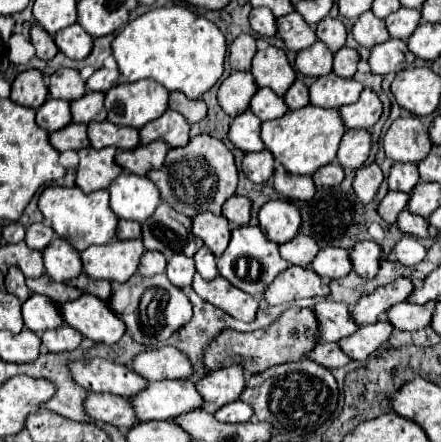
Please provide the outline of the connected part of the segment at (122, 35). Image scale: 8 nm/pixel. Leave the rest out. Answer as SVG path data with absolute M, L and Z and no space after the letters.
M163 6L163 8L155 8L135 20L131 20L115 36L115 40L111 42L111 50L117 60L119 72L123 74L123 78L127 82L151 78L151 80L163 84L169 92L177 90L177 92L183 92L187 98L201 98L223 74L227 44L225 44L225 36L221 34L221 30L207 18L193 14L185 6Z

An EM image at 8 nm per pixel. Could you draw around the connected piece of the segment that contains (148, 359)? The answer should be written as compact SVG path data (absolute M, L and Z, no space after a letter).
M161 346L157 350L141 352L131 368L147 380L165 380L165 378L191 378L193 366L191 360L173 346Z

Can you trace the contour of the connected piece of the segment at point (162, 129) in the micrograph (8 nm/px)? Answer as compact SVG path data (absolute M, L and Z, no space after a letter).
M167 110L159 120L145 124L139 130L139 136L141 136L141 144L163 140L171 148L177 148L189 142L189 124L179 112Z

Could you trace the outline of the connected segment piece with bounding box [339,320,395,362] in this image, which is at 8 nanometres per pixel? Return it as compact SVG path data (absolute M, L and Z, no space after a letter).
M379 320L371 326L361 326L359 332L339 340L339 346L343 348L343 352L347 352L347 356L351 356L351 360L367 360L379 346L383 346L395 328L391 328L391 322L387 320Z

